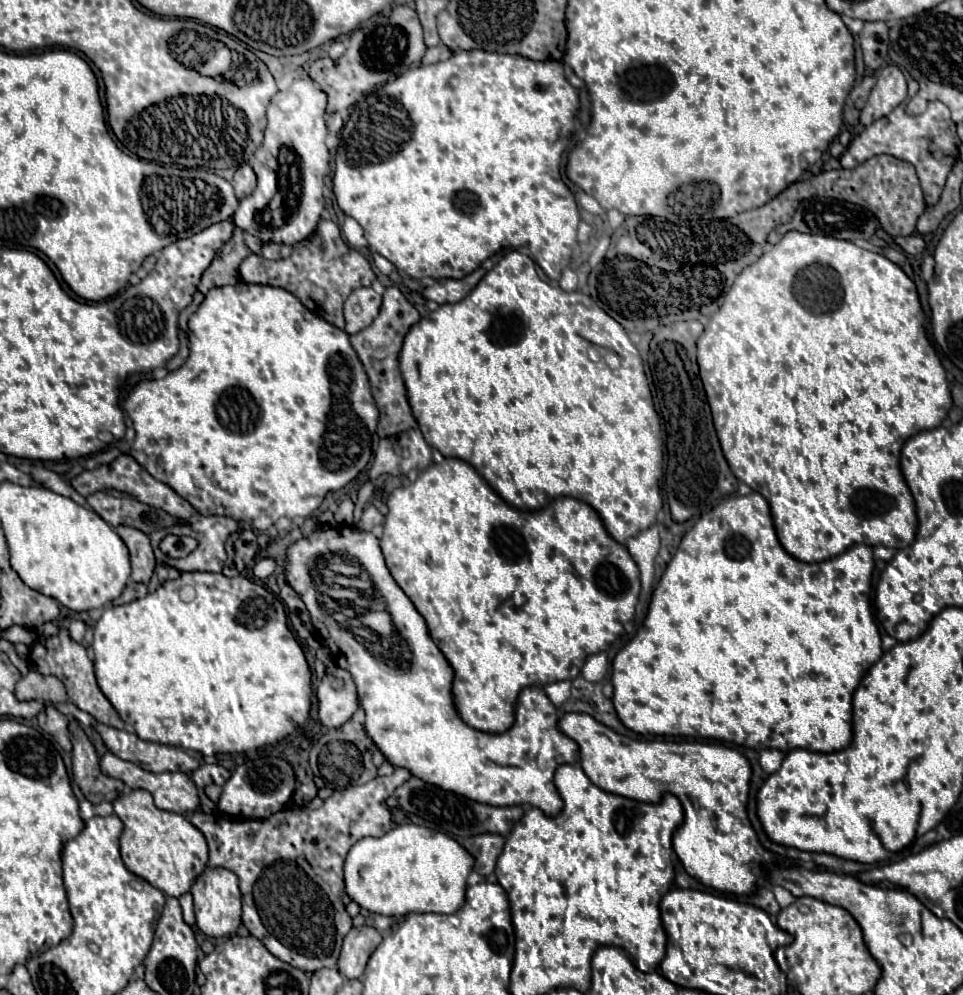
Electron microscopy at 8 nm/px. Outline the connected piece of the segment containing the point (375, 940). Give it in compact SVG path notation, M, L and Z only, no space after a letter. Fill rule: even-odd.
M361 925L353 927L349 935L343 939L343 949L339 955L339 971L347 979L359 979L365 971L365 965L375 951L375 947L381 943L381 933L375 927Z

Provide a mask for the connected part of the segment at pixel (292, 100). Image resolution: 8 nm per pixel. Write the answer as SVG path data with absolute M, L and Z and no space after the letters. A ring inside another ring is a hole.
M297 79L285 91L279 91L267 109L267 129L261 147L253 157L257 175L255 191L239 203L233 215L235 227L257 235L263 243L297 245L311 239L325 211L323 181L329 173L329 149L325 145L325 105L327 95L309 79Z

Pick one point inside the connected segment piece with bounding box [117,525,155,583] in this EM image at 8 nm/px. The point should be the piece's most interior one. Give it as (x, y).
(142, 559)

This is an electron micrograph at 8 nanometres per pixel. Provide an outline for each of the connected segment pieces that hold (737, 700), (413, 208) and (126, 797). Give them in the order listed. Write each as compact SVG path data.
M733 495L719 503L709 513L701 515L691 531L685 533L681 545L673 559L669 561L661 581L653 591L653 599L649 603L649 613L643 621L643 627L637 631L631 643L627 643L613 659L613 705L621 719L621 723L641 735L683 736L701 739L719 739L727 743L735 743L749 749L807 749L819 753L841 751L851 743L851 703L853 691L859 685L861 677L877 659L883 655L881 637L875 619L871 617L871 573L873 573L873 549L867 545L855 545L843 555L833 557L833 561L821 563L803 563L791 557L775 539L775 527L771 519L769 503L763 495Z
M459 51L453 53L447 61L435 65L419 65L405 71L395 81L385 87L375 89L363 101L359 101L341 131L341 143L335 157L335 175L333 175L333 191L337 197L337 205L349 217L353 217L363 229L365 239L369 241L369 249L373 253L389 259L397 271L407 273L413 279L421 277L455 277L461 279L477 269L487 257L501 249L527 249L529 255L539 263L545 275L551 281L559 281L563 269L571 261L573 247L577 245L577 225L579 225L579 209L573 193L567 189L559 175L561 157L567 149L573 135L573 117L579 109L579 93L575 87L567 83L563 61L531 61L521 55L499 55L489 51Z
M133 789L117 795L113 801L115 815L125 823L121 833L121 857L129 871L143 877L169 897L181 897L191 889L197 875L207 867L207 843L201 831L183 815L157 809L145 789Z

